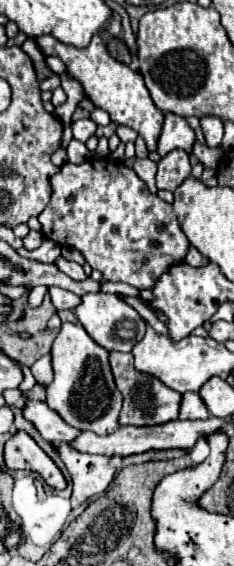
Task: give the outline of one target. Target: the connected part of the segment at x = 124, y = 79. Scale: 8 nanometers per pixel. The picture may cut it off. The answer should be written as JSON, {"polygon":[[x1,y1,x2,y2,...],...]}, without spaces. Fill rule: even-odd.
{"polygon":[[99,35,93,37,89,47,85,47,85,49,65,45,53,37,37,37,37,45,47,57,49,55,59,57,67,65,67,73,83,85,85,95,93,101,95,107,99,107,111,115,113,123,127,125,127,127,135,129,145,139,147,149,157,151,157,141,161,135,165,113,153,103,153,99,145,87,143,77,139,73,135,73,131,67,115,61,109,55,109,51,107,51,107,47]]}

